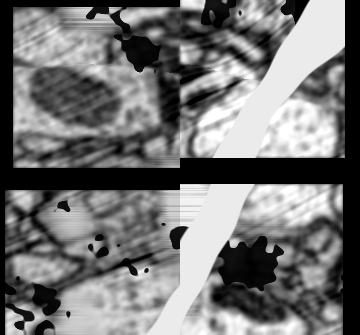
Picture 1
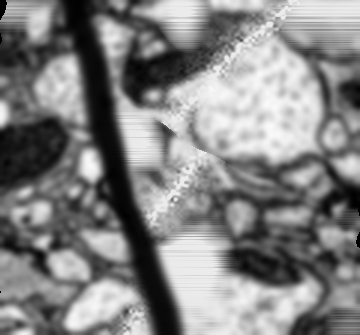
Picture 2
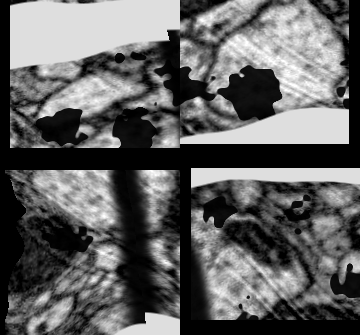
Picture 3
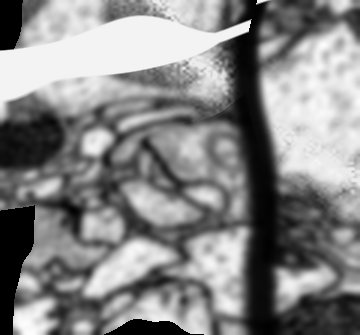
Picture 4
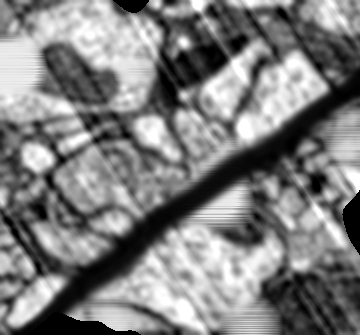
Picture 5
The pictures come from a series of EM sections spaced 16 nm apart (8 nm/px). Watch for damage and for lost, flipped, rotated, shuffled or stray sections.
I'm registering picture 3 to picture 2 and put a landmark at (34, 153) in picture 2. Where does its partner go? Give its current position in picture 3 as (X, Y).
(46, 253)

